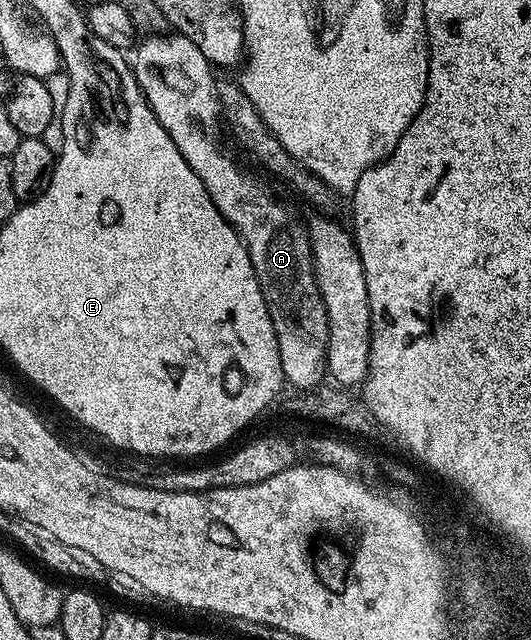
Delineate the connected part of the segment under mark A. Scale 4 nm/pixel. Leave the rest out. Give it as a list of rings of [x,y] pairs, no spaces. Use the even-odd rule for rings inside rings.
[[[162,33],[142,38],[136,44],[137,60],[132,60],[133,75],[137,79],[139,89],[144,93],[149,108],[155,113],[159,125],[175,141],[175,149],[183,153],[183,161],[195,169],[195,177],[203,181],[211,201],[215,201],[215,209],[223,213],[223,217],[239,233],[245,242],[247,253],[251,257],[251,265],[255,269],[255,277],[261,286],[263,297],[267,301],[267,309],[271,313],[271,325],[275,325],[275,337],[279,341],[279,361],[285,374],[284,382],[289,383],[298,392],[304,393],[320,384],[327,375],[327,343],[329,341],[329,325],[327,309],[323,305],[323,297],[319,291],[313,254],[309,240],[309,228],[306,220],[297,219],[297,215],[280,199],[257,175],[252,175],[245,167],[240,167],[225,152],[223,135],[223,116],[221,103],[217,99],[218,80],[213,79],[215,68],[203,57],[199,45],[185,35]]]

